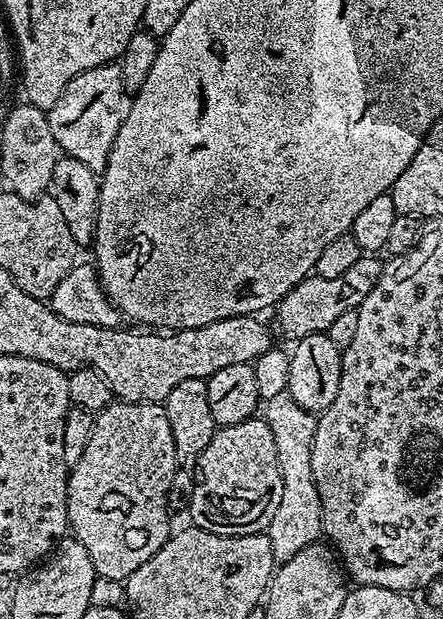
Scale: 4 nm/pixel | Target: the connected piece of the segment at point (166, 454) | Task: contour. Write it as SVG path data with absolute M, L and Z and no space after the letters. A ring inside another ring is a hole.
M115 399L110 405L94 414L94 421L95 426L92 428L92 435L89 436L89 443L85 447L84 454L81 455L81 459L78 459L76 465L69 469L67 475L67 524L70 536L79 540L89 553L96 577L126 582L127 577L133 575L133 571L137 571L137 567L141 567L141 563L145 563L145 559L149 559L153 555L157 555L157 551L161 551L161 547L173 532L171 517L167 514L167 496L171 493L171 484L175 481L175 465L177 466L173 431L169 427L167 410L159 403L136 403Z

